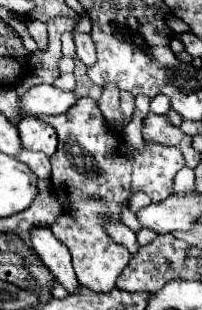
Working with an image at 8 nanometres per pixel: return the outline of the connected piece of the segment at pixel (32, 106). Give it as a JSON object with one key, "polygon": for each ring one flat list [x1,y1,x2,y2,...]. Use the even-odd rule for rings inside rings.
{"polygon":[[41,84,21,96,21,114,25,116,55,116,67,112,77,102,73,92,63,92,55,86]]}

